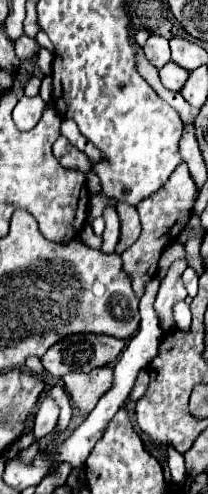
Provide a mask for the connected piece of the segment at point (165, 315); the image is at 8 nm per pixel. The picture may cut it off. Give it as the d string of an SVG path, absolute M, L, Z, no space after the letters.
M173 262L165 280L161 280L161 286L159 286L153 306L159 316L163 332L173 332L177 328L175 320L173 320L173 306L187 298L187 290L181 282L181 274L185 268L187 268L187 262Z

